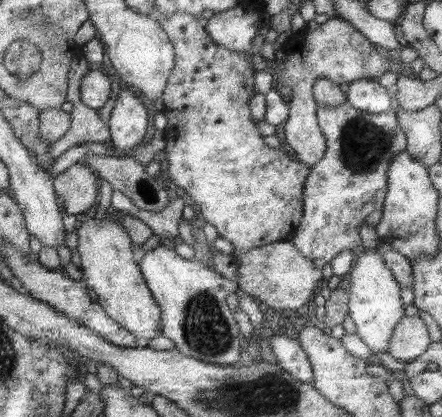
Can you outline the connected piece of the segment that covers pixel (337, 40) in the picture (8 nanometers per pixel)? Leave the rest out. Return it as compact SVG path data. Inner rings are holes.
M337 18L328 20L312 32L303 36L303 45L290 52L283 67L273 60L271 70L273 78L281 78L283 86L289 86L292 95L287 99L288 115L283 127L283 136L287 147L293 149L299 162L307 166L317 164L324 156L327 146L316 121L316 101L312 94L312 84L320 78L326 78L334 83L349 84L357 79L379 77L390 70L390 62L386 53L382 53L376 45L372 45L353 26Z

